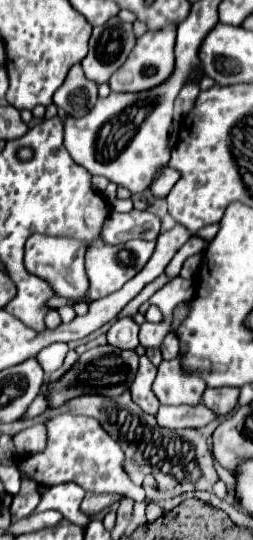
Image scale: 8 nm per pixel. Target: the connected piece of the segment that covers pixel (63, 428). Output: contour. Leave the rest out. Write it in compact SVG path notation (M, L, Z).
M58 414L46 422L48 428L48 446L44 452L30 456L28 460L20 462L20 472L28 472L40 484L56 486L62 482L76 482L84 490L90 492L116 492L128 498L138 498L138 486L126 476L122 462L124 452L120 444L108 436L108 432L96 424L96 420L88 416L74 416L74 414Z

